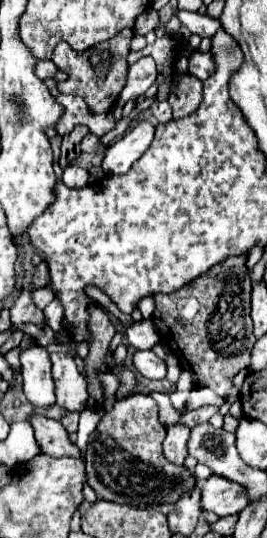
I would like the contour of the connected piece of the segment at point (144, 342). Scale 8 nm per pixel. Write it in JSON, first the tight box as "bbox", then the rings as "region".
{"bbox":[127,319,159,349],"region":[[[151,319],[133,321],[127,327],[127,339],[135,349],[151,349],[155,343],[159,343],[159,335]]]}

